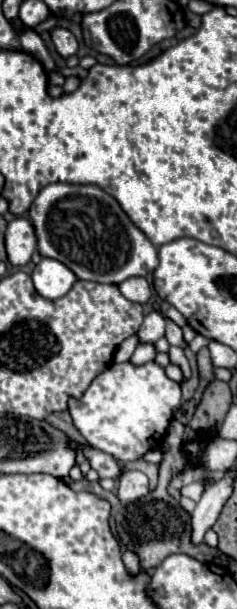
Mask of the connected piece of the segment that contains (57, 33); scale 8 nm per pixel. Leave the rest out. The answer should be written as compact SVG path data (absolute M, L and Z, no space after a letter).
M54 28L52 30L52 42L56 46L56 52L64 58L76 54L76 50L78 50L78 42L68 28Z

